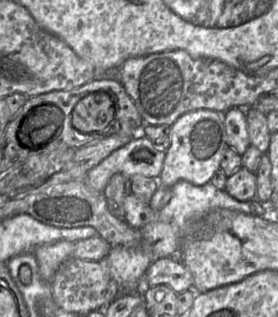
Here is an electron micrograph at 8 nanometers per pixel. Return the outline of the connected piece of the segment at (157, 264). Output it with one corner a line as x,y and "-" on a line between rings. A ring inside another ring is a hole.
163,257
155,260
146,270
142,278
143,292
146,285
165,284
176,293
193,289
194,279
185,265
173,257

